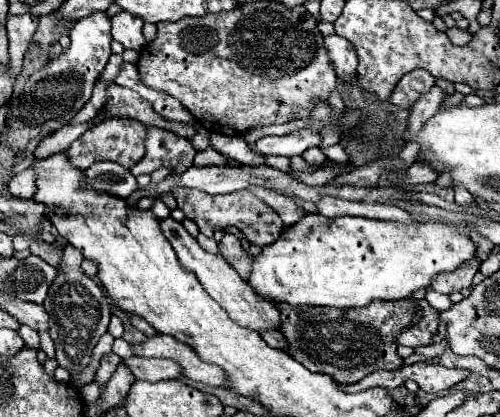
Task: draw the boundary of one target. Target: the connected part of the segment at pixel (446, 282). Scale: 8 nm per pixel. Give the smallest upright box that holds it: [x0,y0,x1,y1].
[431,258,479,294]

